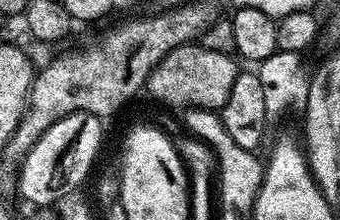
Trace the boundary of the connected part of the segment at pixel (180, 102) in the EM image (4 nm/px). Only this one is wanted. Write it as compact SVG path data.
M187 44L168 52L168 56L156 64L144 90L166 106L218 112L228 100L228 92L232 92L232 84L240 72L237 64L231 55L224 52L208 52L208 48L200 44Z

